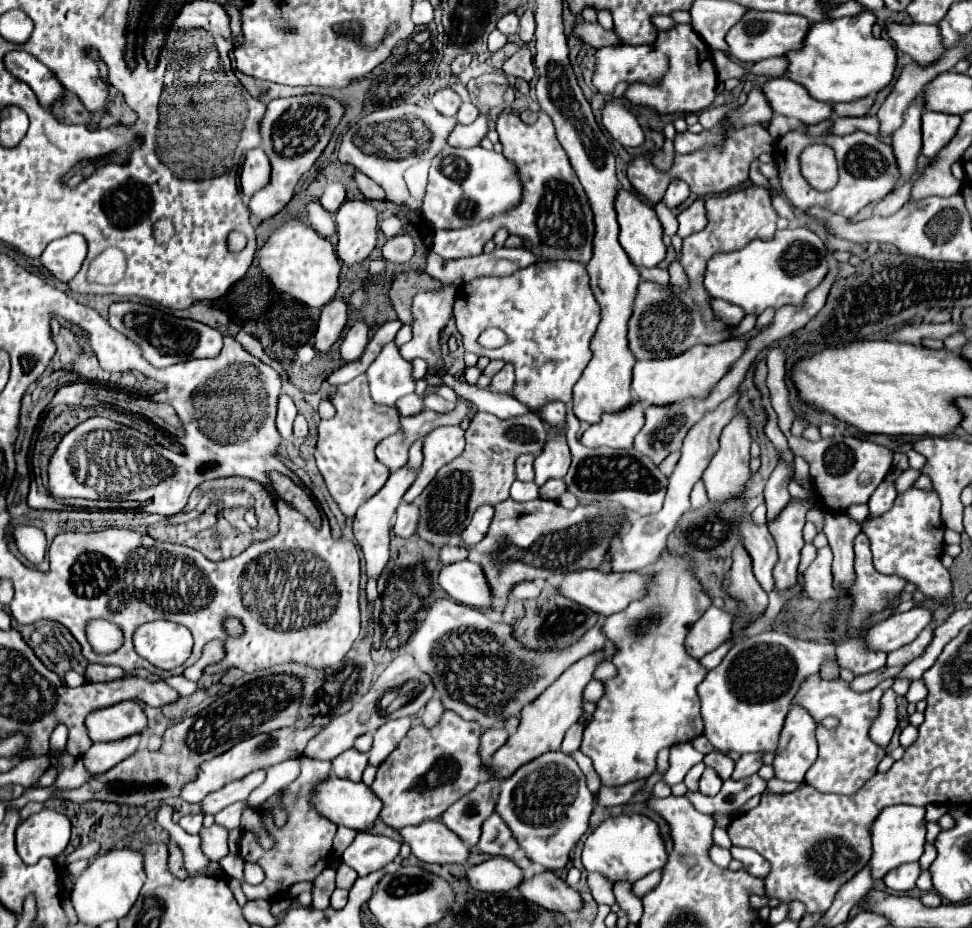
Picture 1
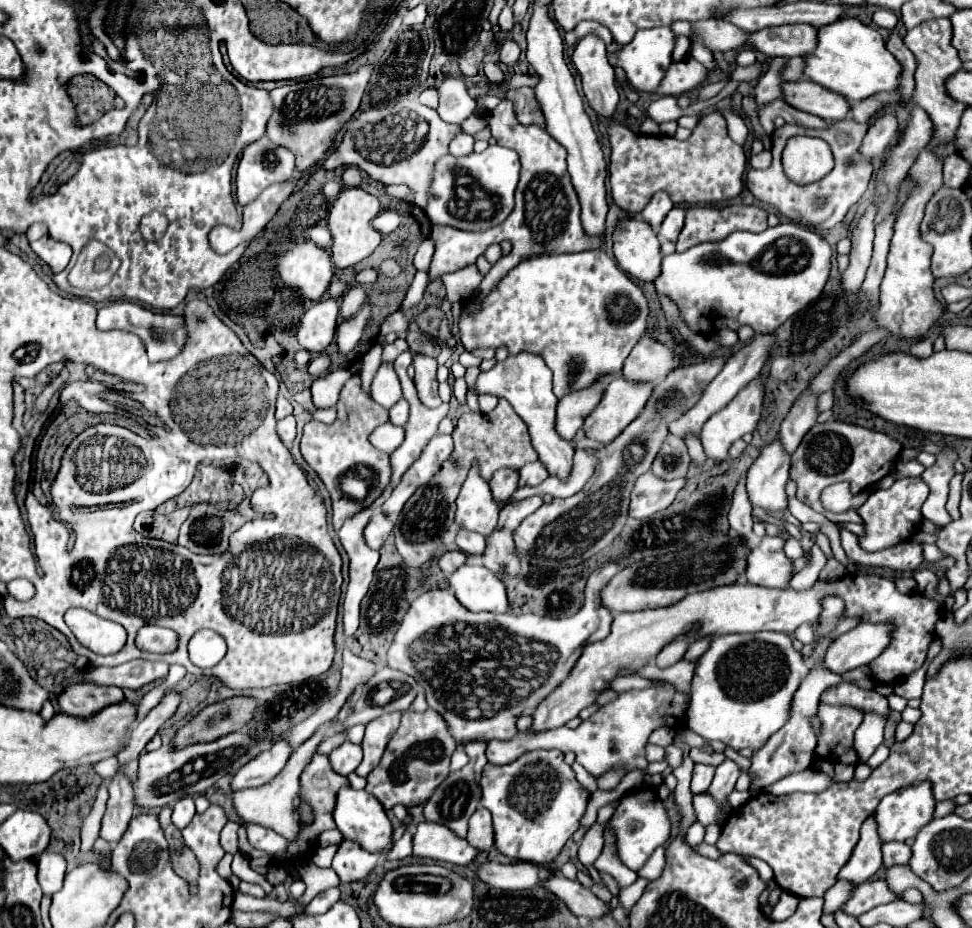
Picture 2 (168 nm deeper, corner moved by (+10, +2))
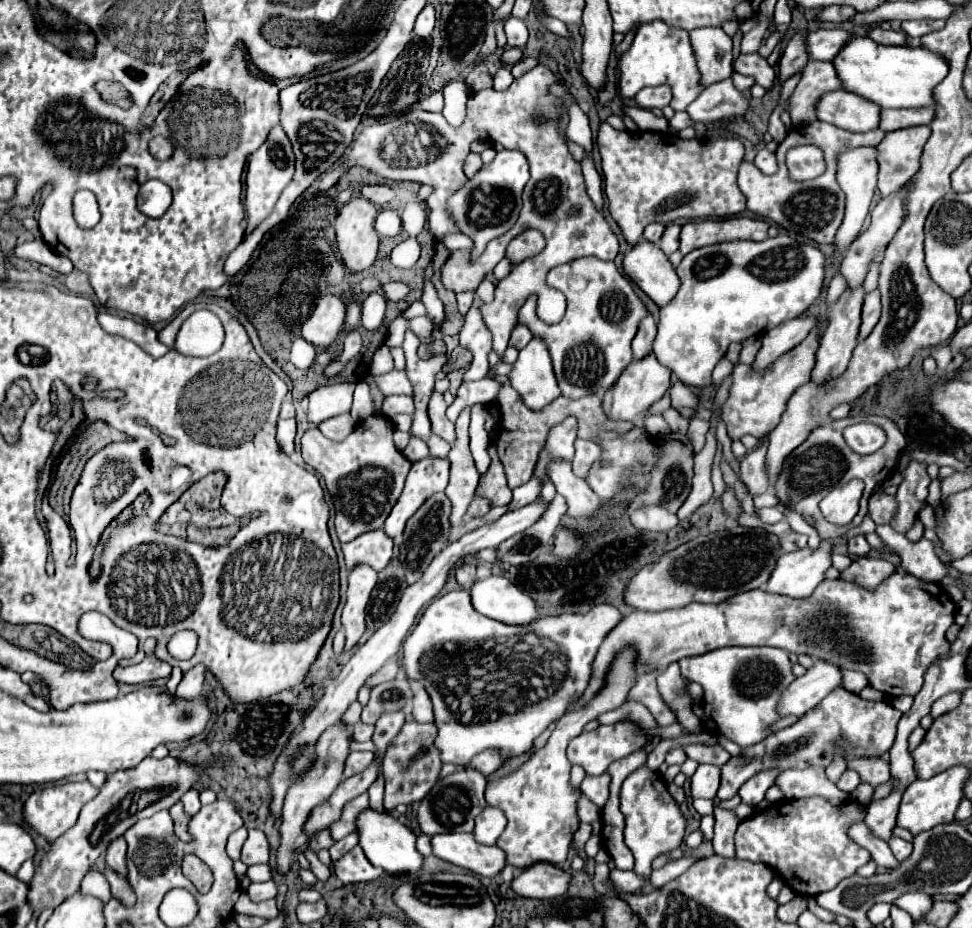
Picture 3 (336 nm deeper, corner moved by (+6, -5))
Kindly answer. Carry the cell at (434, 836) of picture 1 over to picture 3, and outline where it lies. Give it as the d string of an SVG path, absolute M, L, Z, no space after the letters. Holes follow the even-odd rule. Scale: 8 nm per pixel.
M437 834L431 844L435 856L479 876L493 878L505 868L505 852L499 846L481 846L473 834Z

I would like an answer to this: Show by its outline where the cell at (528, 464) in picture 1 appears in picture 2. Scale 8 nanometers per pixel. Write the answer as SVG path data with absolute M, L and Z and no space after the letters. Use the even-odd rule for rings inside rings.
M509 467L505 469L499 469L493 479L491 479L491 491L493 491L493 497L497 501L501 499L509 499L513 495L513 491L517 489L517 483L519 483L519 471L511 471Z

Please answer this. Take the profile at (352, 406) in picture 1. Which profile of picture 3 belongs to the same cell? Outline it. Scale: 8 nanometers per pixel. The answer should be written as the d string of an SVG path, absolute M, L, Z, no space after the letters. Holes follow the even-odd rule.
M369 416L343 442L333 442L317 428L301 438L303 460L317 470L335 504L335 532L341 542L349 542L363 532L381 530L391 508L395 506L411 462L393 444L393 422L381 416ZM377 474L377 476L375 476Z

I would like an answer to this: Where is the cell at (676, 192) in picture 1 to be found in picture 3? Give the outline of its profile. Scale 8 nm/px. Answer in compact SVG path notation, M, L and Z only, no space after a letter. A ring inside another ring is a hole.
M649 224L649 226L645 228L645 232L643 232L643 238L645 238L647 242L657 244L659 238L661 238L661 234L663 234L663 230L665 230L663 224Z

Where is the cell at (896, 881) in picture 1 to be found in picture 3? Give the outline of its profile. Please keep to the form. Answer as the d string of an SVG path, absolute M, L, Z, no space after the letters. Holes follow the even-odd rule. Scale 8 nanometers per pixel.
M891 838L889 840L889 848L891 848L891 852L893 852L893 856L897 858L897 860L905 860L909 854L911 854L911 850L913 850L913 844L911 842L907 842L907 840L903 840L903 838Z

